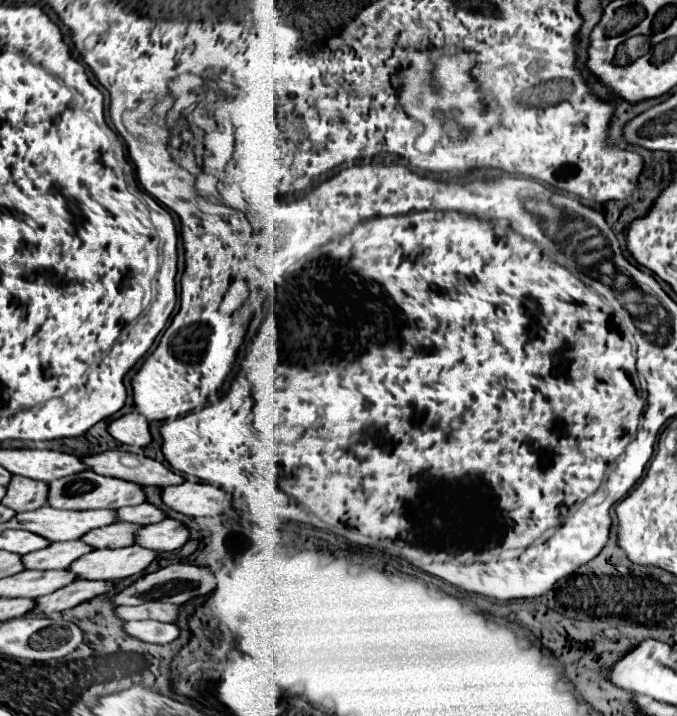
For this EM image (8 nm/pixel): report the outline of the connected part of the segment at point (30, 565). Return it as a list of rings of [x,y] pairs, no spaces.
[[[66,541],[66,543],[50,543],[46,549],[32,551],[22,557],[26,569],[66,569],[74,559],[92,551],[82,541]]]

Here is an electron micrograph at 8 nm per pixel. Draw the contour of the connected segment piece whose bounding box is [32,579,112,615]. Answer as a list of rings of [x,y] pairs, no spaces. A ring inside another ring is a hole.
[[[72,581],[72,585],[66,585],[64,589],[56,591],[56,593],[48,593],[42,599],[36,599],[36,609],[32,609],[32,613],[36,615],[50,615],[50,613],[58,613],[58,611],[66,611],[72,609],[96,595],[104,595],[112,589],[110,583],[104,581]]]

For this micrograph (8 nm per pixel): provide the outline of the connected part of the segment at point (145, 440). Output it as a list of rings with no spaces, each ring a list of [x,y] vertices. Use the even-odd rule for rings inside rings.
[[[136,411],[128,413],[128,415],[122,415],[120,419],[112,421],[108,431],[114,439],[118,439],[120,443],[126,443],[126,445],[144,447],[152,441],[148,419],[140,413],[136,413]]]

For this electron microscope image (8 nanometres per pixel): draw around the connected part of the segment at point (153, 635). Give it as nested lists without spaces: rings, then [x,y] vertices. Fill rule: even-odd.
[[[128,621],[124,623],[124,633],[128,633],[134,639],[146,641],[146,643],[158,643],[166,645],[172,643],[180,631],[174,623],[160,623],[160,621]]]

